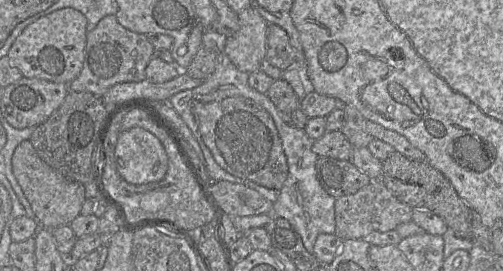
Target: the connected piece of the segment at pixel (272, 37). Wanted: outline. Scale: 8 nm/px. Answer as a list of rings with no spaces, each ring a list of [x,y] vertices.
[[[276,24],[267,27],[265,62],[282,71],[298,64],[298,52],[291,46],[286,31]]]

